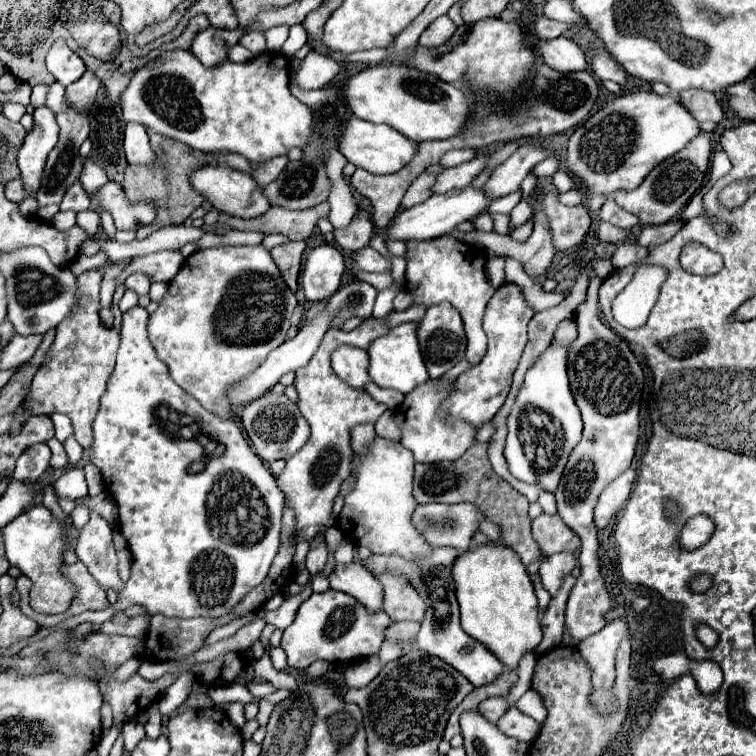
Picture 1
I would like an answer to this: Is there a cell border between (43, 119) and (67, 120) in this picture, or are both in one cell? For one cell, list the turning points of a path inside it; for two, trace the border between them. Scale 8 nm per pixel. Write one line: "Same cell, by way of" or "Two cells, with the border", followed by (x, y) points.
Two cells, with the border (35, 195), (41, 186), (48, 154), (57, 144), (59, 138), (59, 126), (56, 122), (55, 113)

